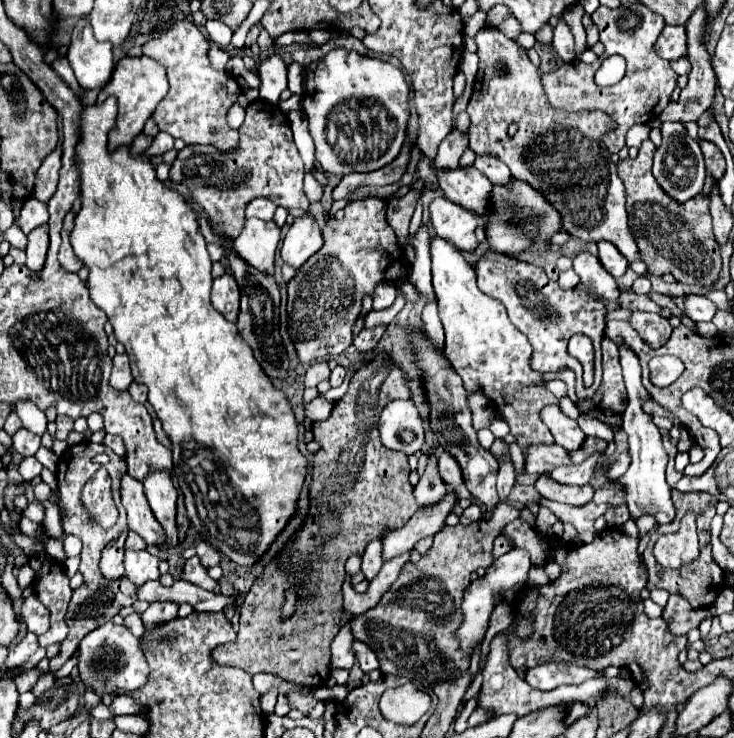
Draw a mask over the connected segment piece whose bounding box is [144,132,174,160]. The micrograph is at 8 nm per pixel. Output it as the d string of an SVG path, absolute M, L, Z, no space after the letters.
M160 132L156 138L154 138L154 142L152 142L152 146L146 150L146 158L148 160L152 160L154 156L162 156L164 152L168 152L168 150L172 150L174 148L174 138L170 136L170 134L166 134L166 132Z

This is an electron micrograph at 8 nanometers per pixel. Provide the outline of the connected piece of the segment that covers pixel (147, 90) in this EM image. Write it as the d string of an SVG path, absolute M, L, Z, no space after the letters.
M124 56L112 74L112 80L108 82L106 88L100 90L96 104L102 104L108 96L114 96L118 100L118 116L116 116L116 126L114 130L108 134L108 148L110 150L118 150L122 146L130 146L132 140L142 132L144 122L152 116L154 108L158 106L158 102L166 96L168 92L168 80L166 80L166 70L162 64L158 64L156 60L148 58L148 56Z

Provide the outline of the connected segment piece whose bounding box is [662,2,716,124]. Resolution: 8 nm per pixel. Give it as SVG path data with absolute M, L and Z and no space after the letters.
M704 2L694 10L694 14L688 18L688 22L684 24L686 26L686 38L688 38L688 60L692 64L692 72L688 76L688 86L680 92L680 100L676 106L666 106L664 112L662 112L662 122L692 122L692 120L698 120L710 106L712 106L712 100L714 100L714 84L716 84L716 78L714 78L714 70L710 66L710 54L704 46L704 30L706 30L706 20L708 20L708 14L704 10Z

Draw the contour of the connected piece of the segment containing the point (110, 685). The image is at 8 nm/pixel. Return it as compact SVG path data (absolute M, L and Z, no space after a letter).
M112 622L104 624L84 636L78 644L78 676L82 684L86 688L92 688L92 692L100 700L104 696L124 696L142 688L148 682L148 674L150 668L140 648L140 640L132 636L126 626L118 626Z

